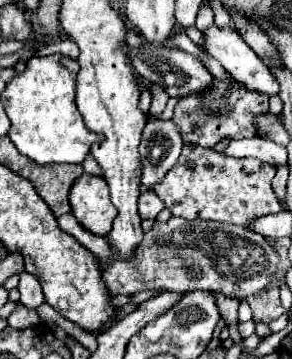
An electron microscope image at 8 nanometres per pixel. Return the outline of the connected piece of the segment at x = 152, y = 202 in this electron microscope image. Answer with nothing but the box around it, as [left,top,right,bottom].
[138,190,164,220]

